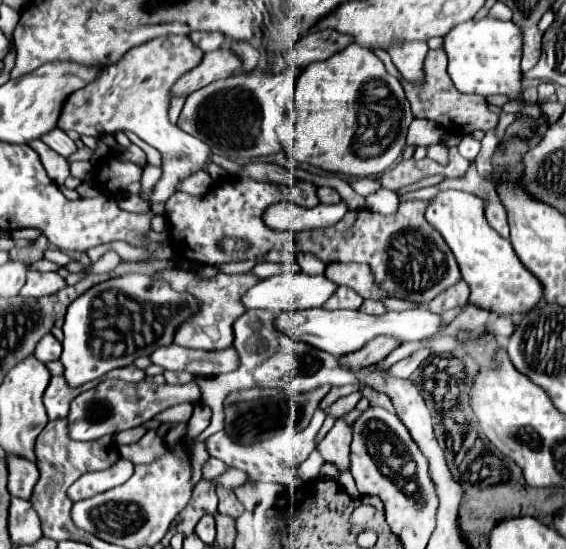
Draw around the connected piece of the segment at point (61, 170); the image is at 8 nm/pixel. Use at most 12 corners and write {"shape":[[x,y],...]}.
{"shape":[[42,140],[30,142],[38,152],[48,176],[64,184],[70,176],[68,160]]}

